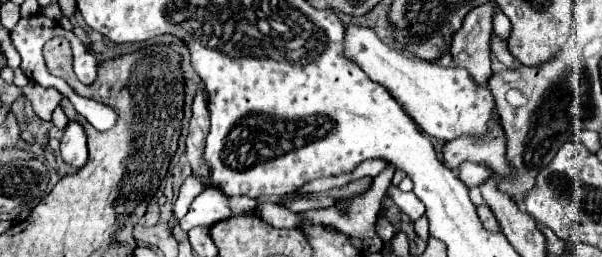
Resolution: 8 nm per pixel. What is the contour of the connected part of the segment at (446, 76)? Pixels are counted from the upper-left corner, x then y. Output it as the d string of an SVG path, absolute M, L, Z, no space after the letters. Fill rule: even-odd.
M347 26L345 56L353 58L371 80L385 86L389 94L403 104L421 132L435 136L437 140L449 142L461 134L483 134L487 122L495 114L495 100L489 88L475 86L467 70L457 66L441 68L431 62L407 58L383 44L371 28Z

